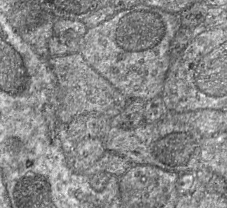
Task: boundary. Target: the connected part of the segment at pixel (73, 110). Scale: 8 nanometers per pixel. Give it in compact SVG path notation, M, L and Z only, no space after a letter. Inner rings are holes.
M80 52L50 57L48 62L56 76L60 90L59 123L67 125L75 117L89 113L117 119L131 100L93 69Z

